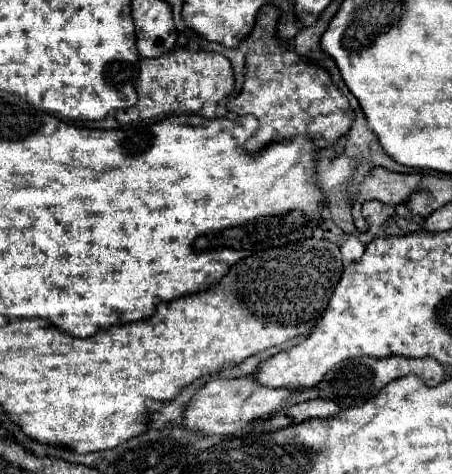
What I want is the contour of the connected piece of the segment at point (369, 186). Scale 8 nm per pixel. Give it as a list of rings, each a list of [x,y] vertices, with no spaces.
[[[374,167],[360,185],[360,197],[364,201],[376,199],[386,205],[400,205],[420,183],[418,173],[402,175],[384,167]]]

